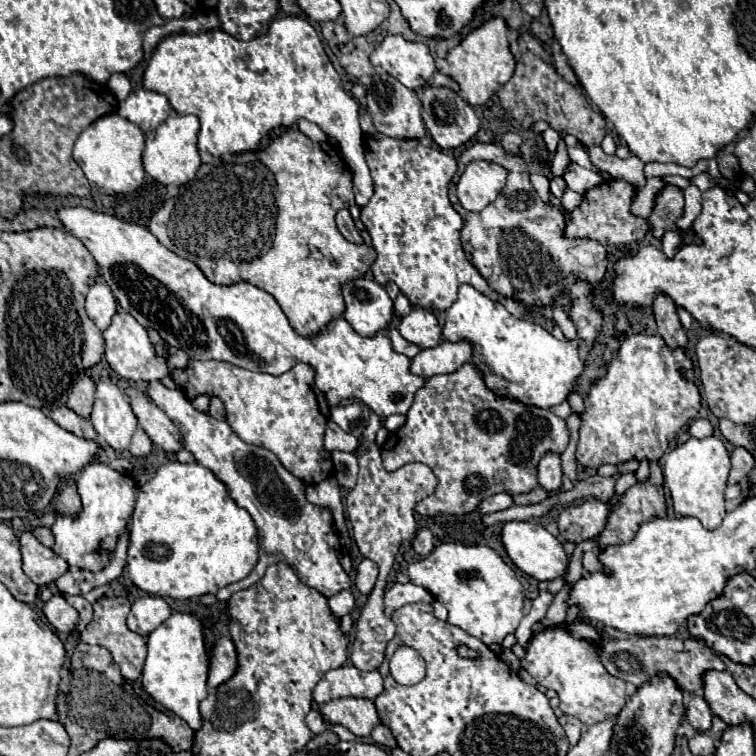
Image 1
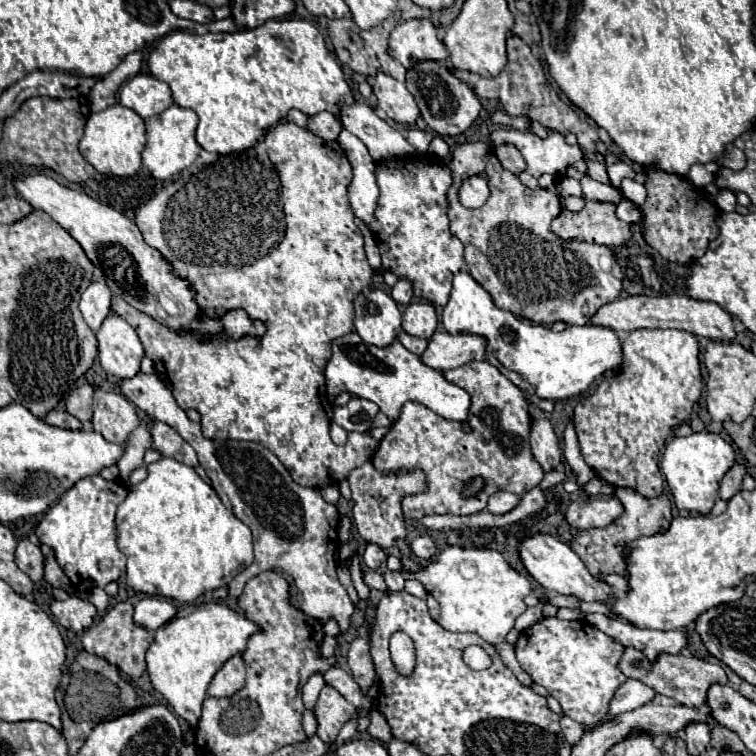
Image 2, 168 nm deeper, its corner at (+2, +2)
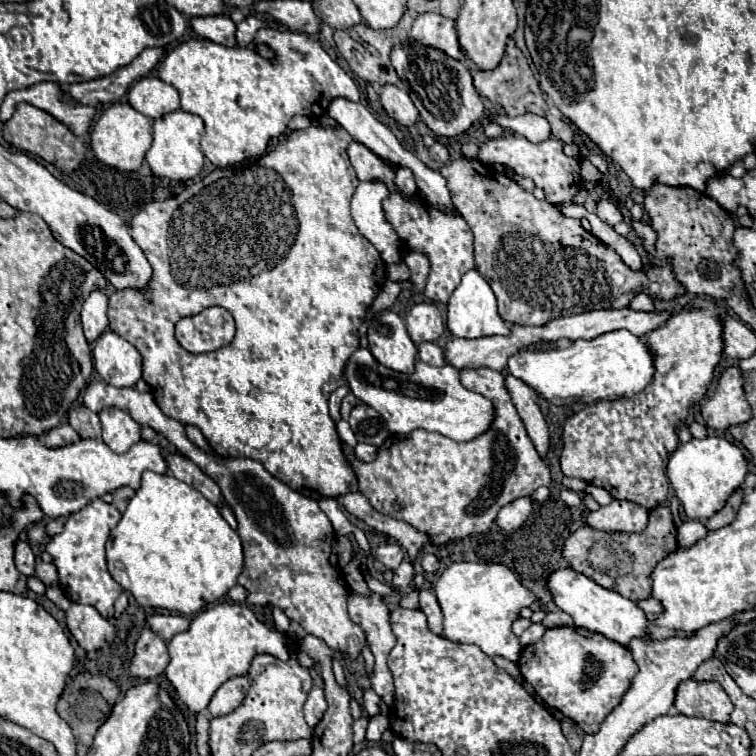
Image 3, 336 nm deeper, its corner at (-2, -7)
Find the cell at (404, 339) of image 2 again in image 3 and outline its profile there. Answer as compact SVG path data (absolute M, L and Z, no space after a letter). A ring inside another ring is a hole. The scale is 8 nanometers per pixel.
M422 342L420 346L418 346L418 358L422 360L422 362L426 362L426 364L430 364L430 366L444 366L446 364L446 360L444 360L444 350L438 346L438 344L434 344L434 342Z

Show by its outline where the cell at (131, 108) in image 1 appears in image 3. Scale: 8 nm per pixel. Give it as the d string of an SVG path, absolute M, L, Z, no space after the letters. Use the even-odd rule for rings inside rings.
M144 76L140 78L136 84L132 84L132 88L128 90L128 102L138 110L142 112L144 116L148 118L158 118L158 116L164 116L164 114L170 114L174 110L180 108L180 98L178 98L178 92L174 86L162 82L158 76Z

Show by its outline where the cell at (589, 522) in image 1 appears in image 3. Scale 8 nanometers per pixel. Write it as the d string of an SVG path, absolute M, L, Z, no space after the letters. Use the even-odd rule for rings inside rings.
M612 500L608 506L602 506L596 512L588 512L586 524L604 532L642 532L648 524L650 510L628 502L628 500Z

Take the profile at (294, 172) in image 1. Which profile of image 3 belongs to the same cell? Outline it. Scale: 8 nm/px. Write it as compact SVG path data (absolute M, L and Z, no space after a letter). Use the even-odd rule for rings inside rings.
M318 118L312 120L312 126L306 130L294 130L286 134L280 144L272 152L264 154L262 158L246 160L242 166L232 166L232 168L218 168L210 172L208 176L202 178L202 182L188 186L184 192L178 196L172 196L170 200L164 202L150 202L146 204L130 222L130 232L132 240L142 248L146 254L150 266L152 266L152 278L144 290L134 290L134 288L124 288L116 290L110 296L108 304L108 320L112 332L128 340L142 356L142 378L148 382L156 404L160 410L186 424L192 424L202 430L210 446L214 448L216 454L226 454L230 458L252 458L258 460L274 478L282 480L296 492L310 490L314 500L318 498L338 498L340 494L356 492L356 476L352 468L346 464L346 458L340 448L340 436L336 432L336 424L328 414L328 398L330 394L346 384L344 368L348 358L358 350L358 328L362 320L366 318L366 306L372 304L372 300L378 296L380 286L386 280L386 266L378 254L378 250L358 232L358 228L352 222L350 216L350 198L354 194L354 188L358 186L356 172L348 160L346 148L350 144L350 134L338 126L338 128L326 128L320 124ZM208 306L222 306L226 308L234 320L236 320L236 330L242 334L236 334L236 338L226 346L220 348L218 352L202 354L202 358L188 354L178 346L174 340L174 324L180 318L192 316L202 312Z

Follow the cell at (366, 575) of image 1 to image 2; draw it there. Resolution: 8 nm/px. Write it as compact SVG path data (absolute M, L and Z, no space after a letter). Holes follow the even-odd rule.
M370 543L370 545L366 547L364 555L362 555L362 563L364 563L368 569L378 571L384 561L386 561L386 553L384 553L378 545L372 545L372 543Z

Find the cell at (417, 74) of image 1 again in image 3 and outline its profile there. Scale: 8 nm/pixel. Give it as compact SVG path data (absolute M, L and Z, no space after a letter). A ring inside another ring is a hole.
M426 12L420 14L414 20L412 32L410 32L410 40L418 40L422 44L430 44L434 48L442 48L442 52L446 52L448 56L466 62L466 54L460 48L458 42L458 30L456 30L456 22L452 18L444 18L436 12Z

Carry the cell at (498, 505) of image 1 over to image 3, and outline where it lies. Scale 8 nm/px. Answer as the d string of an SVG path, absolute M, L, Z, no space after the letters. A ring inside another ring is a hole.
M518 498L518 500L506 504L506 506L500 510L498 518L496 518L498 526L500 526L502 530L518 530L518 528L524 524L524 520L530 516L532 506L534 506L532 498Z

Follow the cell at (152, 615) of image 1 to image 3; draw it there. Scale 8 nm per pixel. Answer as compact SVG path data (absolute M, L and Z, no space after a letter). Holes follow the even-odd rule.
M154 614L148 618L148 626L162 638L170 640L172 636L188 630L190 620L180 614Z

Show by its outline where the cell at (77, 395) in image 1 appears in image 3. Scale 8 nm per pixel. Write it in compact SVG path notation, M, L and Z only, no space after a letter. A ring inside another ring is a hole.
M78 406L68 414L70 426L80 434L80 438L98 438L100 436L100 418L90 412L86 406Z

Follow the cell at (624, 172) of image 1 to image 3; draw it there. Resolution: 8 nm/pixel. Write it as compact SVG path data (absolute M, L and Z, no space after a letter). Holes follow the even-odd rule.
M508 136L500 140L490 140L484 146L480 146L480 162L498 162L502 166L512 168L516 174L532 178L538 188L544 190L546 202L550 204L566 204L572 202L574 194L582 188L580 178L580 162L576 158L568 158L562 152L562 142L558 138L548 138L540 144L532 144L524 136Z

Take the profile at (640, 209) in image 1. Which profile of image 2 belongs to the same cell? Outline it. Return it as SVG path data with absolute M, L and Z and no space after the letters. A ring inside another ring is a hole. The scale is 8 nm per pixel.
M622 199L616 207L616 215L626 221L626 223L638 223L638 217L640 217L640 205L636 205L634 201L630 199Z

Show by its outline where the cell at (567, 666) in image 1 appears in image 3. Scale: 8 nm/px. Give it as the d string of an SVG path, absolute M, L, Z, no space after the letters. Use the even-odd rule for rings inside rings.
M576 626L548 628L536 644L522 650L518 666L536 694L550 708L560 710L566 718L576 722L586 734L598 732L602 720L620 704L638 672L638 664L628 648Z

